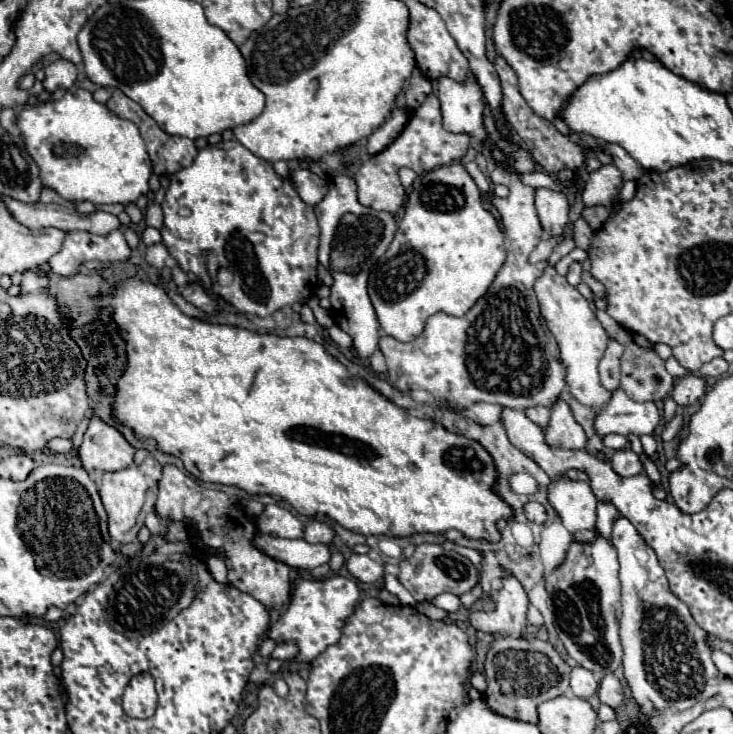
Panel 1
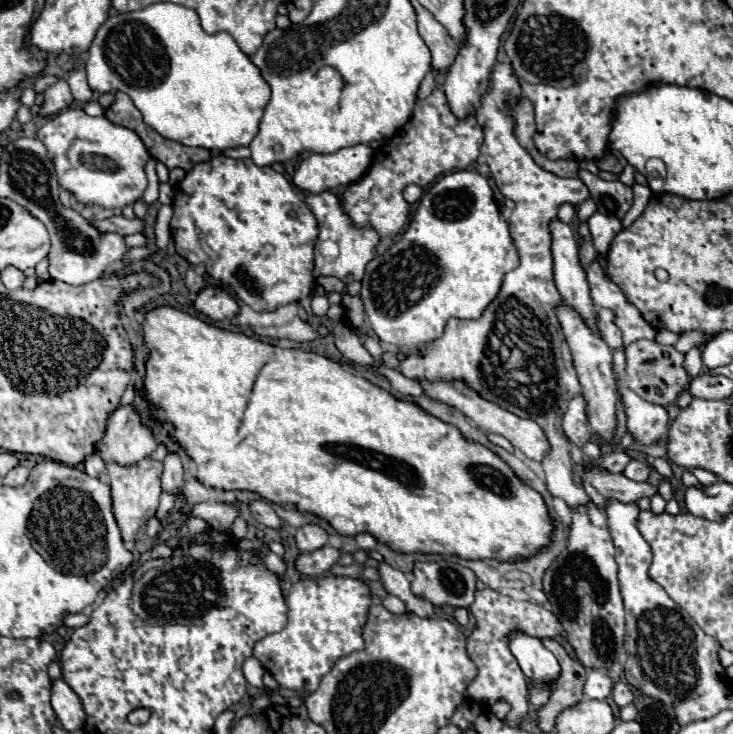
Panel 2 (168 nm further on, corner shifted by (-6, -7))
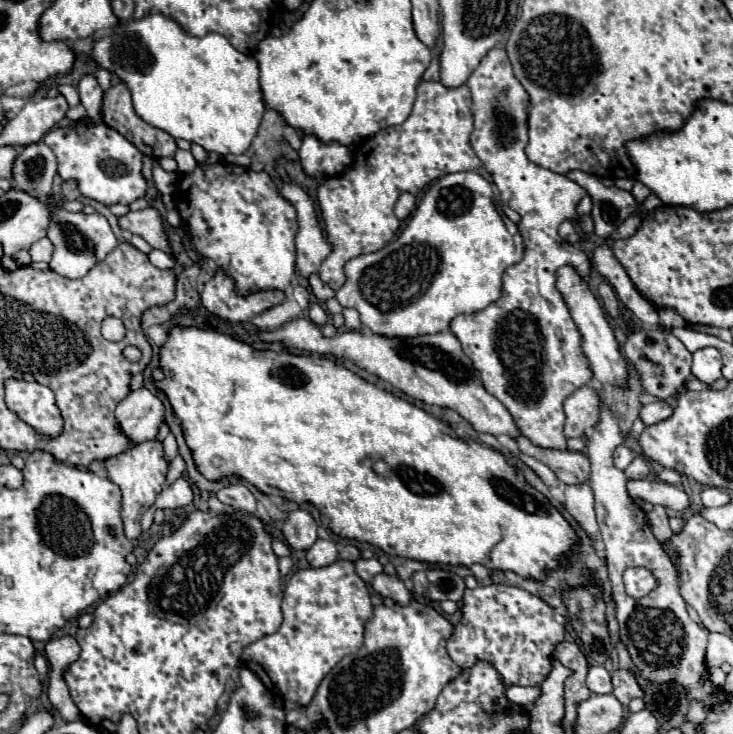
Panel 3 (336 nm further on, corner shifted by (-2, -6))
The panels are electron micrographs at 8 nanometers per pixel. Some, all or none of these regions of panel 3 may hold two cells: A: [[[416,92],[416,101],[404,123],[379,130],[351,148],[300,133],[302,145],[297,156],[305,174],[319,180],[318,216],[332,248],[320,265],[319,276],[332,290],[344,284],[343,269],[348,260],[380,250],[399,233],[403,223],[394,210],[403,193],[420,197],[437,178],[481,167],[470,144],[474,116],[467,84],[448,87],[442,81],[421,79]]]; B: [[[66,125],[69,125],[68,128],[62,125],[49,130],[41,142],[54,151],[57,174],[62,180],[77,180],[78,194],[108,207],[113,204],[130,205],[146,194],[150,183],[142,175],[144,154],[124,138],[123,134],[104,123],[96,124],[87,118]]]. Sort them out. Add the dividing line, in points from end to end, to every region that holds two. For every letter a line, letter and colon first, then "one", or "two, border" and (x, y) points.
A: two, border (350, 148), (351, 162), (347, 168), (337, 174), (323, 176), (319, 180)
B: one

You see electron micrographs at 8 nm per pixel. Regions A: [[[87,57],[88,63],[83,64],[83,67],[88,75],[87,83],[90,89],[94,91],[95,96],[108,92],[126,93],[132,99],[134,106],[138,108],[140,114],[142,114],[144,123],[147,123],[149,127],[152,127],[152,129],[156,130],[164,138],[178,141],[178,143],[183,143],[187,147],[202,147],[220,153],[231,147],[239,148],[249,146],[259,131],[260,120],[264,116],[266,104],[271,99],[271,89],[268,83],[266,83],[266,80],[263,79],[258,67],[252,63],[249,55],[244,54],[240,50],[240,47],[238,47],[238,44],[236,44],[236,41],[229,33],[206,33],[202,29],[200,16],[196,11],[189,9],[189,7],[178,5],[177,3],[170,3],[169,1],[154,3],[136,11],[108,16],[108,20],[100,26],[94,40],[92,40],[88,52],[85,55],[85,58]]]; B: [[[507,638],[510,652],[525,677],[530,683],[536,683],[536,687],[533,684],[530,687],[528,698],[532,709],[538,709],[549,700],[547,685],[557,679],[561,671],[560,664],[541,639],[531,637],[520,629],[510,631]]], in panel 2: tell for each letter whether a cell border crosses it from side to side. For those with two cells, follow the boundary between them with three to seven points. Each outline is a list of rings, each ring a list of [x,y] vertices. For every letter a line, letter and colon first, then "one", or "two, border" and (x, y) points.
A: one
B: one

